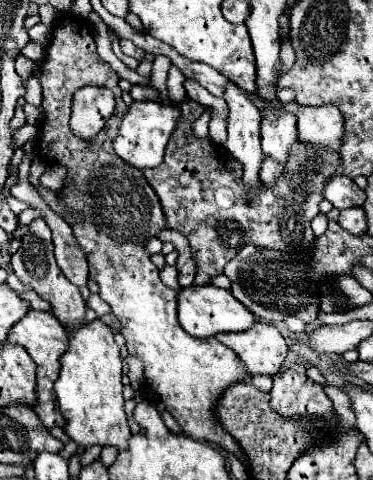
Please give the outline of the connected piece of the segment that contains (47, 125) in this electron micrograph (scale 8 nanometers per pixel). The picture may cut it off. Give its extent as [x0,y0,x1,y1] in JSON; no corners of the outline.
[39,16,249,460]

